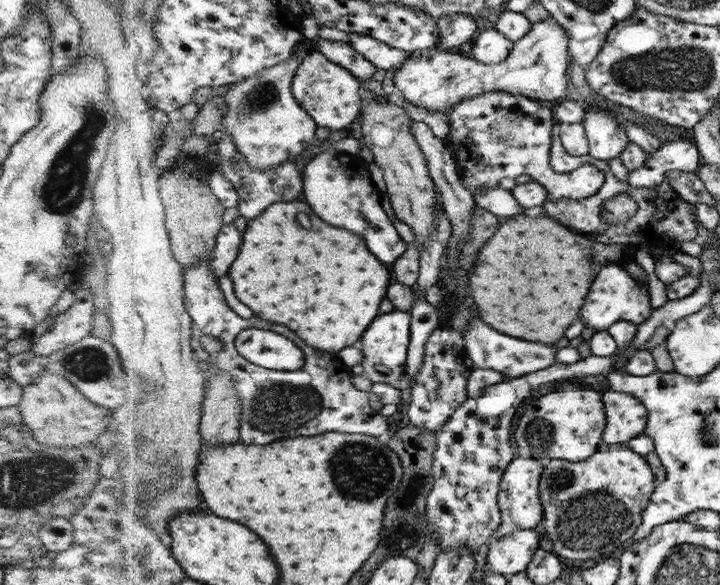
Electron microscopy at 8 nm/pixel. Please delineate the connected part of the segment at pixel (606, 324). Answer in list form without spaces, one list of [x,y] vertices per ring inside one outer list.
[[[620,260],[608,263],[598,271],[598,280],[594,280],[594,292],[590,292],[590,300],[586,300],[586,308],[582,308],[580,320],[588,328],[607,331],[618,321],[630,321],[639,325],[648,320],[652,314],[648,283],[640,283],[636,277],[632,277],[626,263]]]

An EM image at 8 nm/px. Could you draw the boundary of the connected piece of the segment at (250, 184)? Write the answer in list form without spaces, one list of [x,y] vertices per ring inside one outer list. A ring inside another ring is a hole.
[[[225,133],[218,147],[221,164],[217,169],[222,171],[224,176],[235,184],[241,196],[241,203],[238,205],[240,214],[248,218],[248,220],[258,218],[260,214],[264,214],[269,206],[277,202],[282,202],[282,200],[292,202],[304,192],[305,178],[294,161],[286,161],[280,166],[269,169],[254,168],[247,156],[240,152],[235,136],[232,133]]]

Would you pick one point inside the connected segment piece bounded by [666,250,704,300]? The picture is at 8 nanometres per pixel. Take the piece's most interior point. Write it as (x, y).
(689, 283)

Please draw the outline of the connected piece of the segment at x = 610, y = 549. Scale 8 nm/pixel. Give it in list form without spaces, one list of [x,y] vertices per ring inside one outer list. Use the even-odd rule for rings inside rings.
[[[624,443],[602,444],[602,448],[598,448],[598,454],[578,464],[562,459],[543,462],[540,495],[545,511],[544,528],[553,542],[553,550],[563,556],[565,561],[598,558],[599,562],[604,561],[604,558],[616,557],[614,554],[622,552],[628,546],[626,542],[635,536],[636,528],[641,527],[640,518],[644,518],[644,508],[649,504],[654,488],[657,488],[649,462],[644,460],[641,453],[634,452]]]

